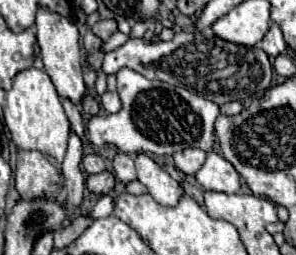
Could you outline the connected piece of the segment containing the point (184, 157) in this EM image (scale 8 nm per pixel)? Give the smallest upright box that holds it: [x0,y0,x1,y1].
[173,147,207,175]

